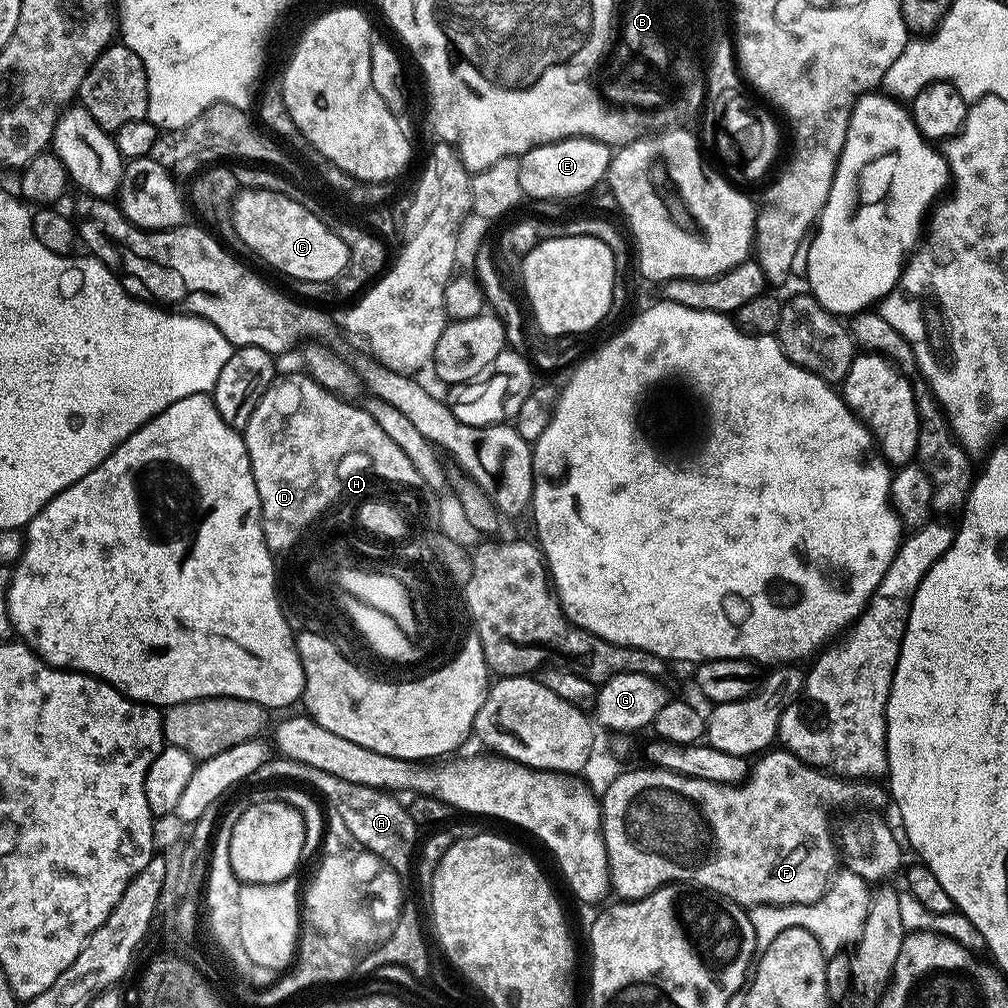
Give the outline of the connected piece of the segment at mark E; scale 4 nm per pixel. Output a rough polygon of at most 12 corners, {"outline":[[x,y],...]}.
{"outline":[[581,136],[519,157],[527,199],[568,200],[607,177],[613,149]]}

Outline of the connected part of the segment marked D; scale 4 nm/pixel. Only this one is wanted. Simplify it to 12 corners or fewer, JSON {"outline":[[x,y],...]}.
{"outline":[[307,374],[242,430],[269,549],[332,499],[347,399]]}

